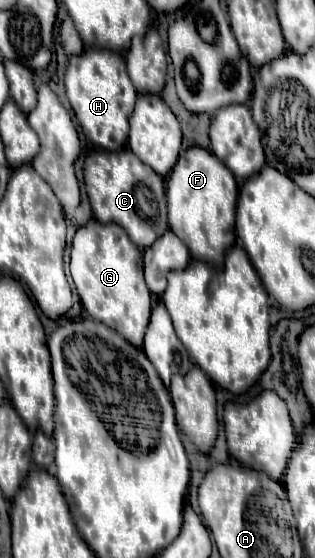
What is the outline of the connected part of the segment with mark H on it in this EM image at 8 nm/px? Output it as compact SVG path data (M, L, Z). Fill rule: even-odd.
M84 50L68 60L66 70L66 96L70 106L86 134L86 138L110 152L126 146L128 140L128 116L134 110L136 88L126 74L122 54L112 54L112 50Z

